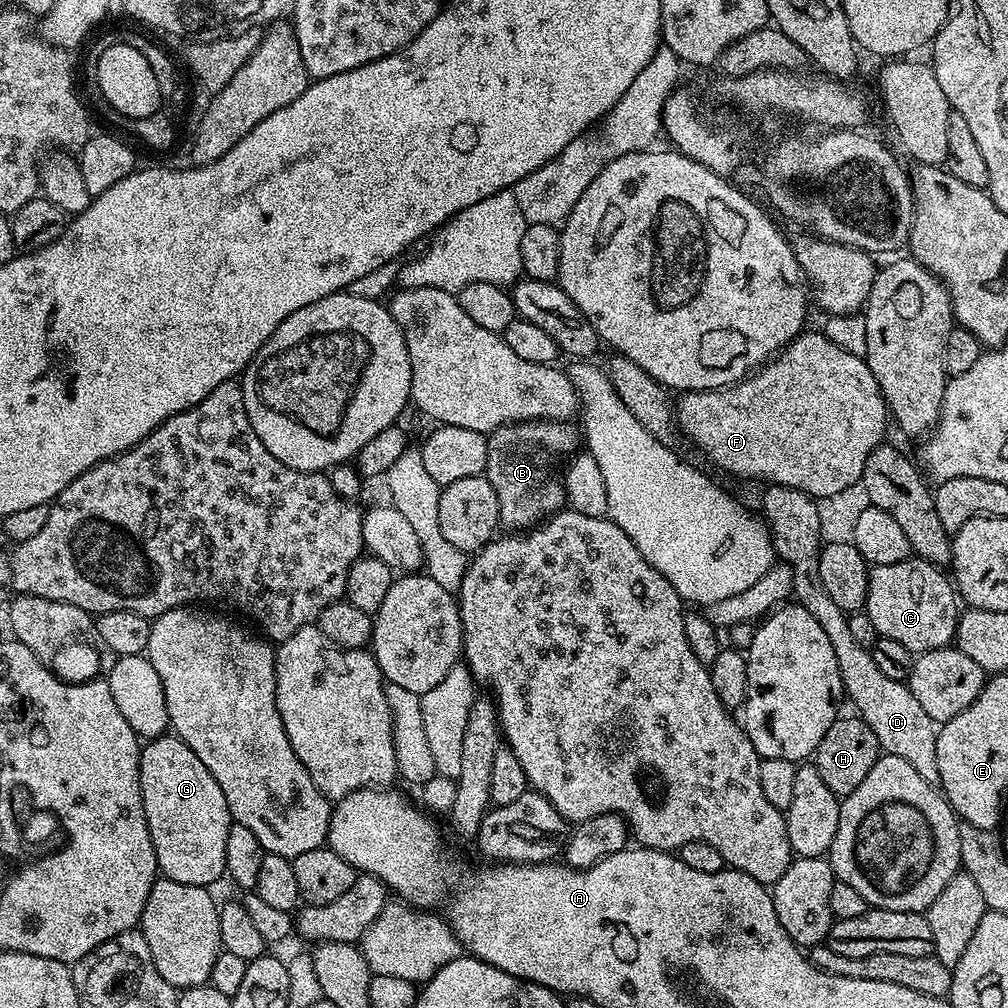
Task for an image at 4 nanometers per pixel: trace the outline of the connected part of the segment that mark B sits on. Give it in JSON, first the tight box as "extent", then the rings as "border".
{"extent":[486,420,578,529],"border":[[[521,420],[495,428],[488,436],[486,475],[498,494],[498,514],[505,529],[531,529],[565,507],[564,485],[558,473],[566,458],[577,451],[578,432],[572,426],[563,420]]]}

